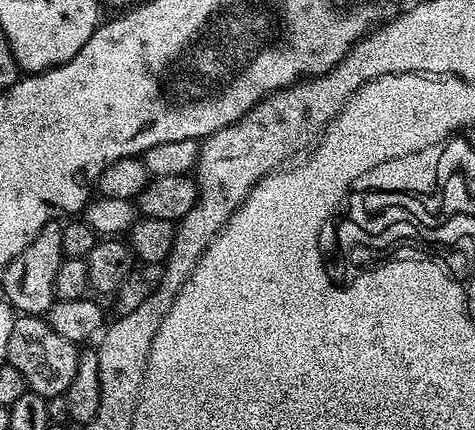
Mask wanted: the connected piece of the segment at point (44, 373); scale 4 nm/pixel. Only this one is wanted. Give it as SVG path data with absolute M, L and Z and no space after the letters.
M17 315L14 331L10 334L7 363L20 371L22 378L26 378L28 391L37 392L45 398L65 395L70 382L74 382L79 362L77 345L56 333L44 316Z

